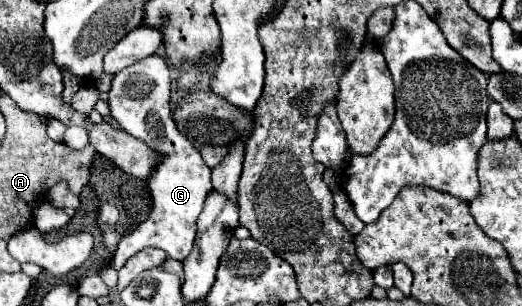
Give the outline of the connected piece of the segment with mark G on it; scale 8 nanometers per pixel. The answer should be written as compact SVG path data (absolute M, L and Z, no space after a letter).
M161 56L145 58L113 76L107 100L113 120L119 122L121 130L143 140L151 150L155 150L161 156L161 160L155 164L153 172L147 178L153 210L143 224L139 224L131 234L127 234L119 242L111 262L115 270L119 270L131 256L141 252L143 248L161 248L167 252L167 256L175 260L185 260L195 242L197 218L203 210L203 202L207 194L213 190L211 168L201 160L197 148L175 130L169 106L169 90L171 70L167 60Z

